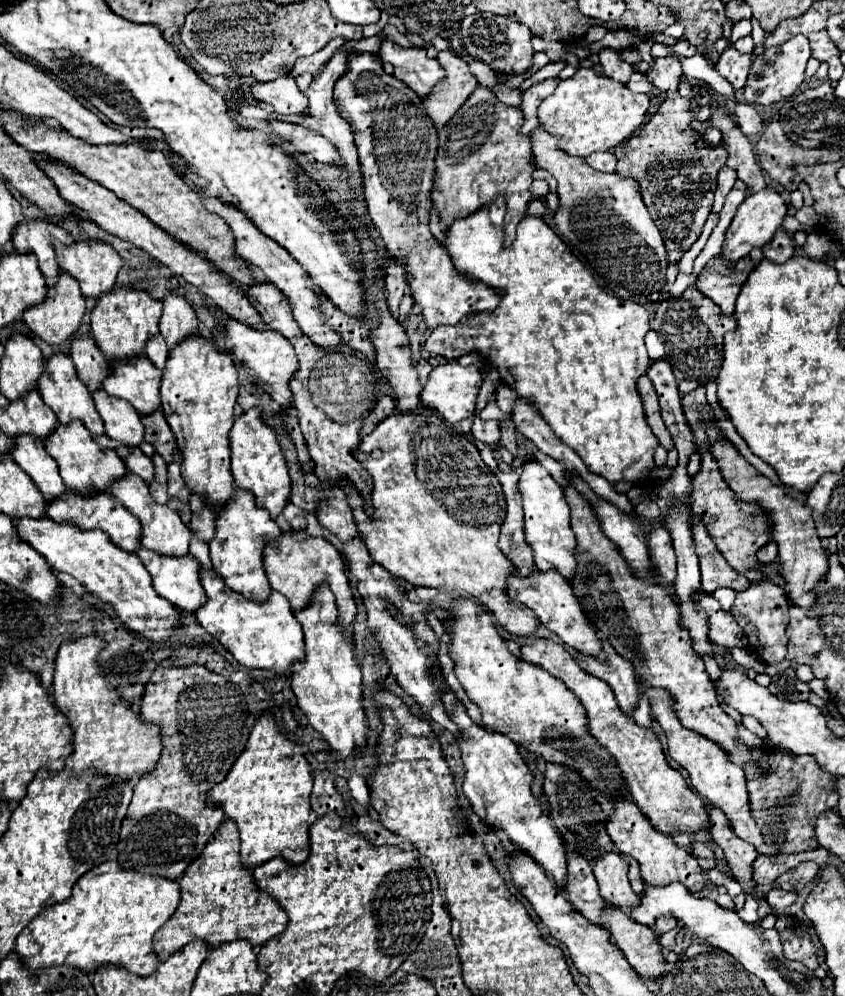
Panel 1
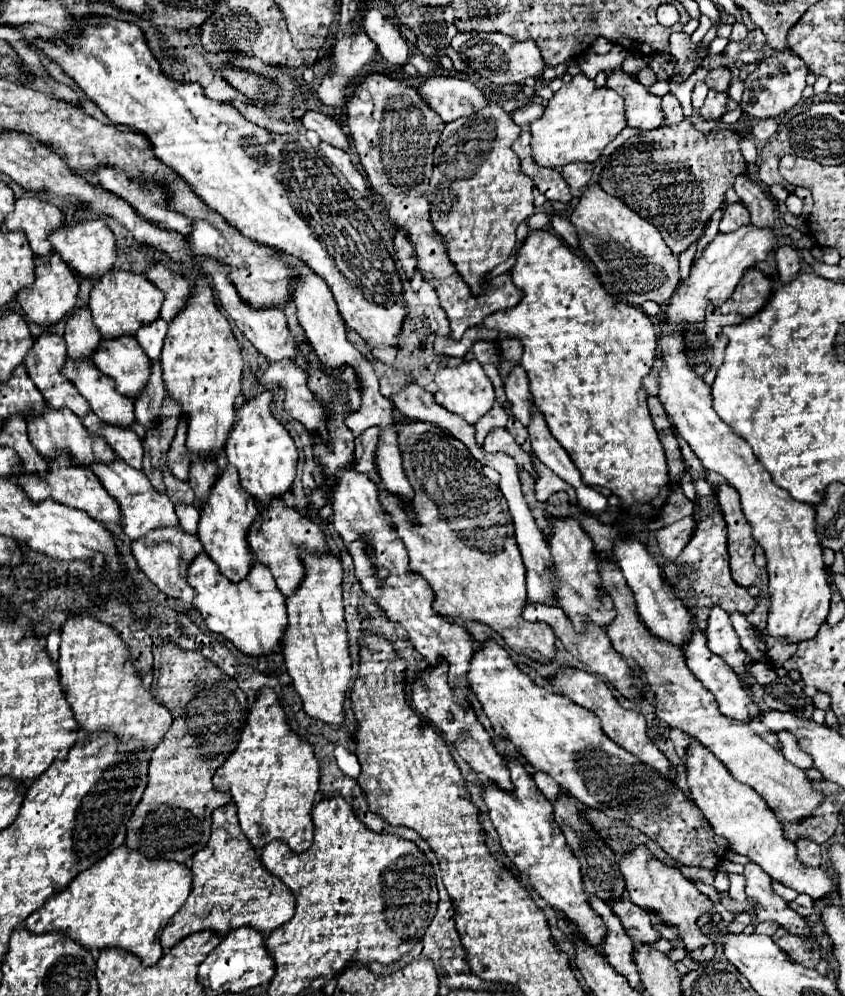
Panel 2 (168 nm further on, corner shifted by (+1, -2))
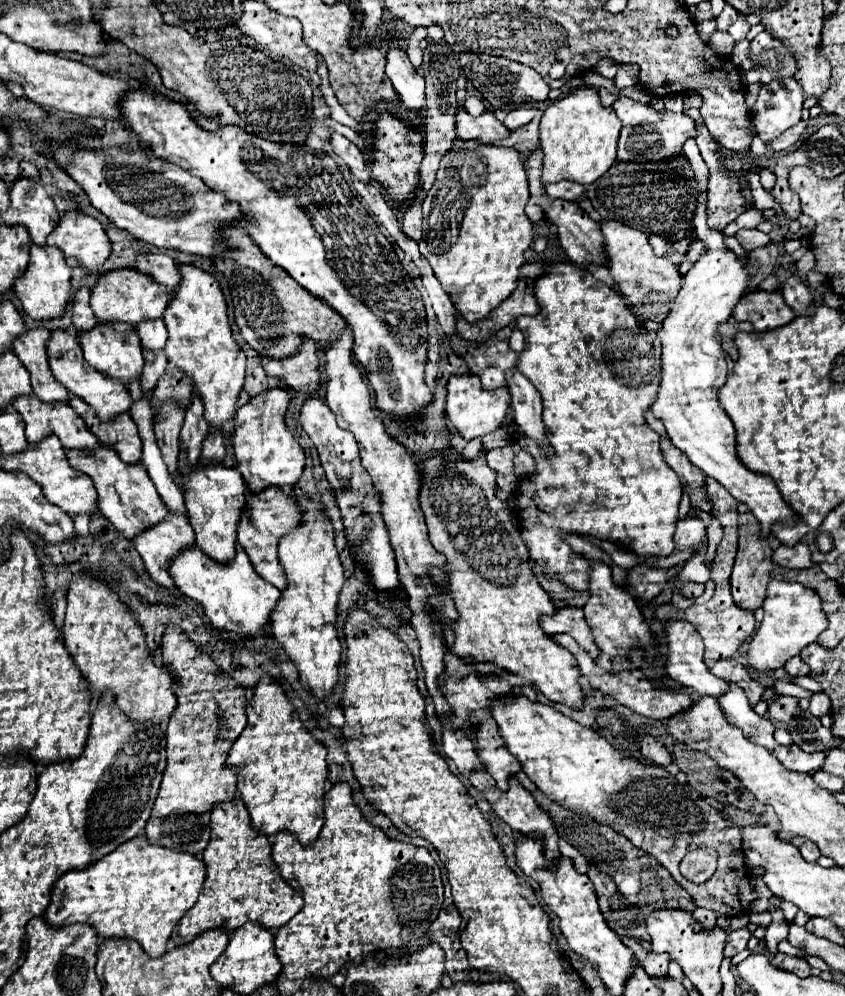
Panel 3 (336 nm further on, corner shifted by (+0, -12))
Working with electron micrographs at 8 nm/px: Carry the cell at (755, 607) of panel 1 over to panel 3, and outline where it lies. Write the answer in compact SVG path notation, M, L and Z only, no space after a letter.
M797 655L785 664L784 670L791 676L801 676L801 674L807 674L807 664L803 664L801 657Z

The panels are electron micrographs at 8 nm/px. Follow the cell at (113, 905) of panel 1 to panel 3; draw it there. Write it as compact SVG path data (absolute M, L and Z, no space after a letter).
M135 836L135 840L129 840L127 844L123 844L123 848L111 852L111 856L105 856L97 864L91 864L91 868L71 870L63 874L63 880L53 886L51 904L45 910L43 918L53 928L67 924L89 924L91 928L95 928L99 938L129 938L139 942L151 958L161 958L167 952L169 934L179 924L183 914L197 902L203 880L205 864L197 856L173 852L157 844L149 844L145 836Z

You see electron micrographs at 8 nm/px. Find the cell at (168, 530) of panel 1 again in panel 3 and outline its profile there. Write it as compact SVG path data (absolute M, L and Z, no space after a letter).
M99 448L93 452L87 450L69 450L67 452L69 464L83 474L93 478L95 490L99 494L99 512L127 538L133 540L137 534L153 528L155 524L163 522L169 514L167 504L161 500L161 496L155 490L155 484L151 482L145 466L139 464L123 464L113 448Z

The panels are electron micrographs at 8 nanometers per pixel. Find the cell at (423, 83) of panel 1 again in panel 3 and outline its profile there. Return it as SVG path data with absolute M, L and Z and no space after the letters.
M457 108L455 118L455 132L461 140L481 140L485 144L495 144L497 140L505 138L509 130L503 122L499 122L491 110L483 112L481 116L471 116L465 108Z

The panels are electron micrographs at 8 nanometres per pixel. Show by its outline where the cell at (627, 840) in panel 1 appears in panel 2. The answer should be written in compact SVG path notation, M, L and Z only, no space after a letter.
M638 846L638 850L632 850L626 858L622 858L620 870L624 874L630 900L648 912L654 912L658 920L664 922L666 926L676 928L678 938L684 942L684 948L694 962L708 962L714 958L716 940L712 940L708 934L702 932L700 926L696 926L704 914L712 912L714 904L710 902L710 898L700 894L696 886L690 880L686 880L678 868L670 868L662 862L654 862L654 858L650 858L650 852Z

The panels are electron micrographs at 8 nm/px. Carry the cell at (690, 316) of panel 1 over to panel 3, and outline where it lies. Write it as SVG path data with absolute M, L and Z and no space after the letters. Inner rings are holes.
M725 322L718 326L718 331L721 336L723 336L723 348L725 348L725 352L733 358L733 360L737 360L737 350L735 350L735 346L733 346L733 334L737 332L737 330L741 330L744 332L751 332L753 331L752 325L749 322ZM751 329L751 330L750 330Z

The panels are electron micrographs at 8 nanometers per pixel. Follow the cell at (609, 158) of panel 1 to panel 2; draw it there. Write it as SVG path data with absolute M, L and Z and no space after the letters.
M576 162L576 164L568 164L568 166L562 166L560 168L560 174L562 178L566 180L566 184L574 190L582 190L590 178L592 178L592 172L594 172L594 166L596 164L584 164L584 162Z

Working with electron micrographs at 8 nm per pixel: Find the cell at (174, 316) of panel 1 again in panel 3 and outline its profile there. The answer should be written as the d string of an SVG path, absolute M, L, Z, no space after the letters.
M143 254L137 258L135 268L151 278L155 278L155 282L163 284L167 288L167 294L173 296L175 288L181 282L181 272L177 268L177 264L173 262L173 258L165 256L165 254Z

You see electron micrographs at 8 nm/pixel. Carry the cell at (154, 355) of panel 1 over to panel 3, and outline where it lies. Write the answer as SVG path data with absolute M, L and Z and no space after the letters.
M151 320L151 322L143 322L137 328L141 346L149 352L161 352L165 342L167 342L167 328L163 324L163 320Z

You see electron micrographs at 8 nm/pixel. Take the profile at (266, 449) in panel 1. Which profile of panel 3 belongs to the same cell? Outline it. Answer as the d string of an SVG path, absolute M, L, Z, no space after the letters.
M271 388L261 392L259 396L255 396L251 402L247 402L245 406L241 406L237 410L237 418L235 418L235 432L233 432L233 450L235 450L235 468L241 472L247 488L251 494L259 494L269 486L293 486L303 468L305 468L305 454L301 450L301 446L297 444L297 440L293 440L291 432L285 426L285 408L287 408L287 400L289 400L289 392L285 390L285 404L279 404L275 398L279 398L281 388Z

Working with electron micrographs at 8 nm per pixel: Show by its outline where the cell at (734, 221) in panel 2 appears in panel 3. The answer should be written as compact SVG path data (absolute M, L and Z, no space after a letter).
M743 228L743 230L739 230L739 232L735 234L735 238L737 238L739 244L743 246L743 250L747 250L747 252L751 252L751 250L755 250L755 248L759 248L759 246L765 246L765 244L771 240L769 234L763 234L763 232L759 232L757 228L753 228L753 230Z

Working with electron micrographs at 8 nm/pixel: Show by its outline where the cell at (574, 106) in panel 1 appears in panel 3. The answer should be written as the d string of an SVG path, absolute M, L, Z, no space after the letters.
M577 88L557 98L543 112L539 124L539 140L543 146L543 184L559 180L575 180L583 186L593 184L615 162L619 140L619 118L613 108L605 108L593 88Z

